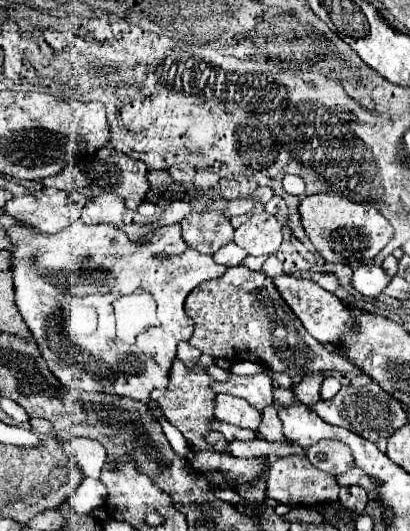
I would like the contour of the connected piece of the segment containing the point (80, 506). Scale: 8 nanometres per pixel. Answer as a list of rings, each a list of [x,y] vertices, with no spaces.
[[[84,478],[82,484],[78,486],[76,494],[70,500],[70,506],[80,512],[80,514],[88,514],[92,512],[96,506],[104,504],[104,494],[108,494],[108,490],[104,490],[104,482],[96,480],[96,478]]]

